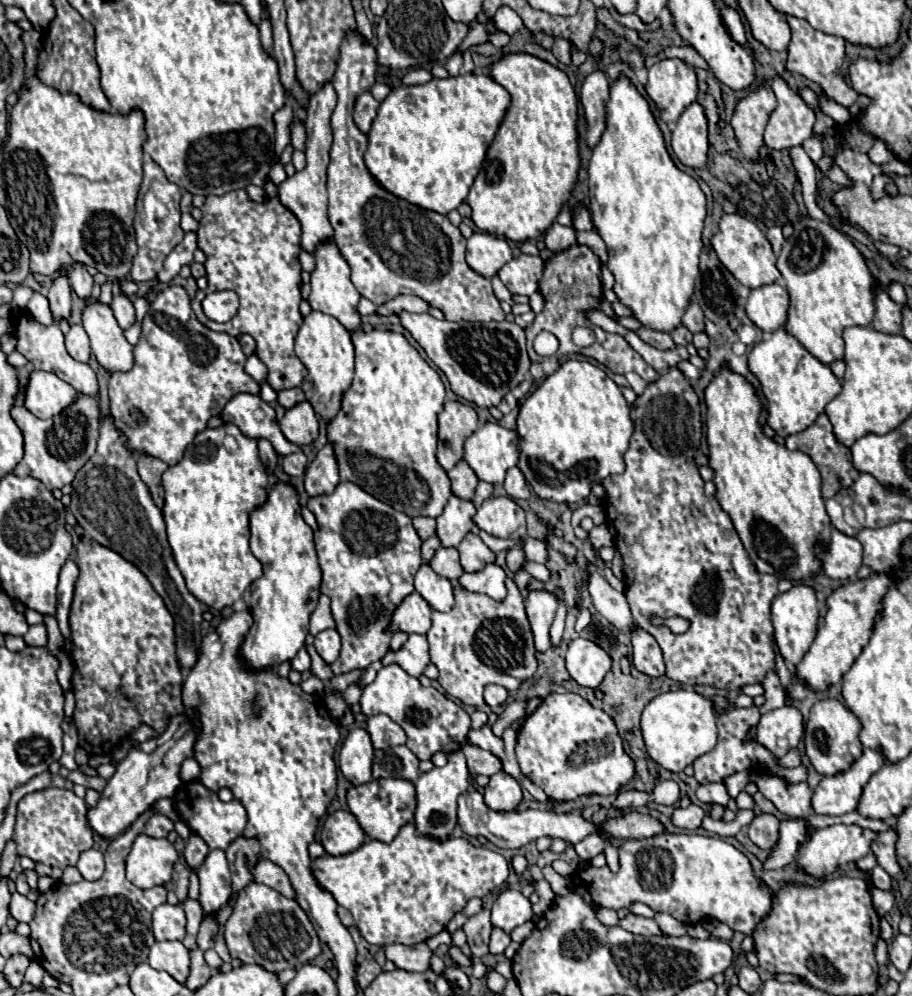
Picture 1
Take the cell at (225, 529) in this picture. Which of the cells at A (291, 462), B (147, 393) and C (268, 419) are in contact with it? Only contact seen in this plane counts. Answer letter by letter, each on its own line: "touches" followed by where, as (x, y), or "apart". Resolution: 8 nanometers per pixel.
A: apart
B: touches (186, 447)
C: touches (241, 430)

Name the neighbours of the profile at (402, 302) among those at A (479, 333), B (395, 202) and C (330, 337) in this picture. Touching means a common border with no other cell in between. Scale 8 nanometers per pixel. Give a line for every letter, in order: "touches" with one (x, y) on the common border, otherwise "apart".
A: touches (412, 312)
B: touches (406, 294)
C: apart

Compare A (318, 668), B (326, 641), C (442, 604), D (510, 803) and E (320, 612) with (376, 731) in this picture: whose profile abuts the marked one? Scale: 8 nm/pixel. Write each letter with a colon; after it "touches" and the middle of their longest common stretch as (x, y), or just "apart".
A: apart
B: apart
C: apart
D: apart
E: apart

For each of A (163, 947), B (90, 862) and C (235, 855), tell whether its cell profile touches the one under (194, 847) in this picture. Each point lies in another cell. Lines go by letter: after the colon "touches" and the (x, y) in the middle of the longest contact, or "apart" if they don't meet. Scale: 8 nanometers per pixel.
A: apart
B: apart
C: apart

